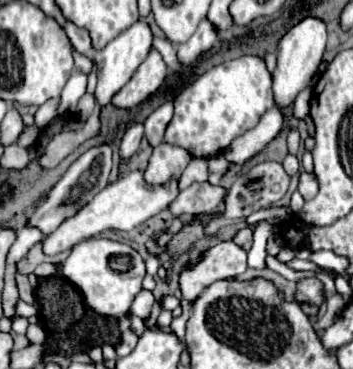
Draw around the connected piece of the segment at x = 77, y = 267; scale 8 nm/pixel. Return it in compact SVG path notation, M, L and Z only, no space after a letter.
M92 237L74 245L68 259L62 263L62 275L80 289L84 303L90 309L94 309L96 313L122 317L128 315L134 297L142 289L146 267L142 255L132 245Z

